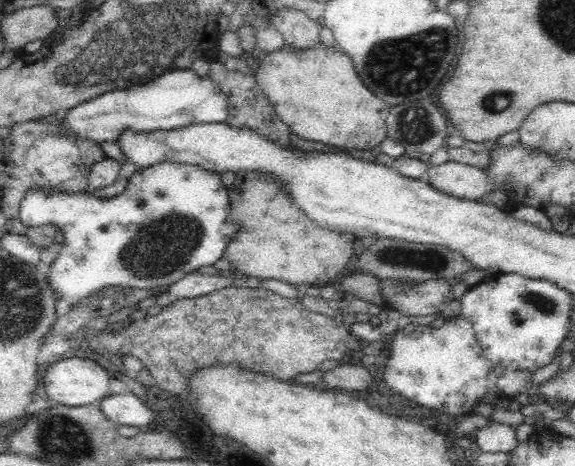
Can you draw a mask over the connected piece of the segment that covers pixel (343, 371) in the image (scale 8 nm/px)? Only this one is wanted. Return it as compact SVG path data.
M339 365L321 375L317 385L322 389L345 391L354 394L355 391L365 390L373 381L369 368L355 365Z

